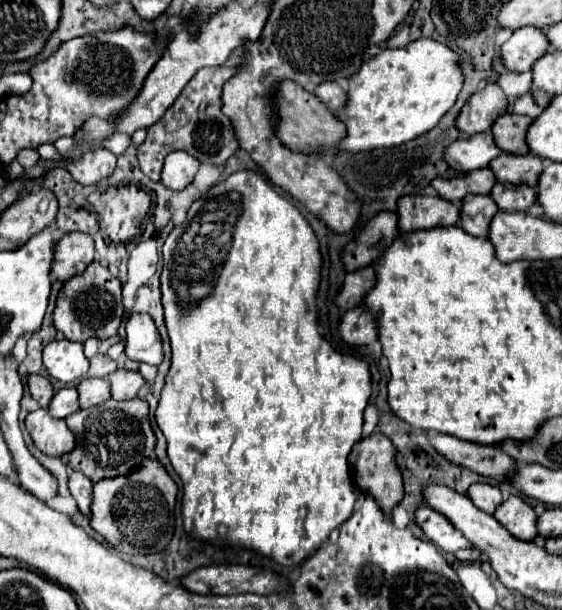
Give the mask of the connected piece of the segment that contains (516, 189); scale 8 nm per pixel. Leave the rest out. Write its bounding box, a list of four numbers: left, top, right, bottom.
[489,184,537,212]

